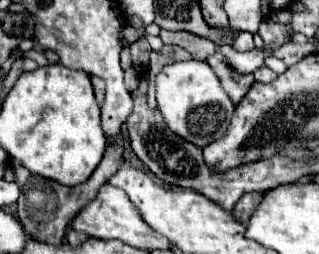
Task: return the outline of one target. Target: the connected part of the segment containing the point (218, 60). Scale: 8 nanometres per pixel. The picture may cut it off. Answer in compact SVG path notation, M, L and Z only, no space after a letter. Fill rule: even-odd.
M221 53L208 58L208 64L210 64L216 76L219 77L220 82L224 84L224 92L228 92L232 96L234 105L238 106L240 100L244 98L244 92L248 90L248 86L254 84L254 76L252 74L236 74L232 68L226 66L224 56Z

